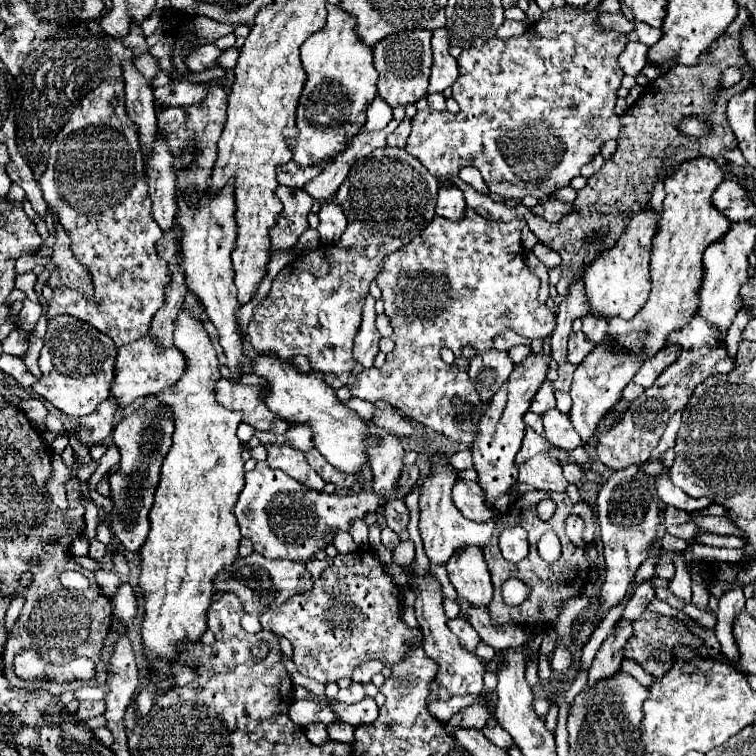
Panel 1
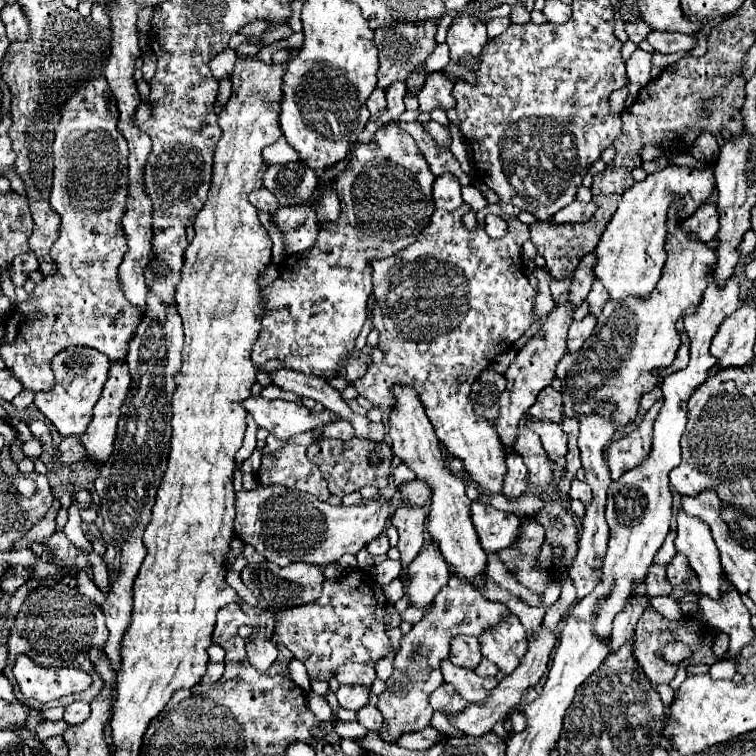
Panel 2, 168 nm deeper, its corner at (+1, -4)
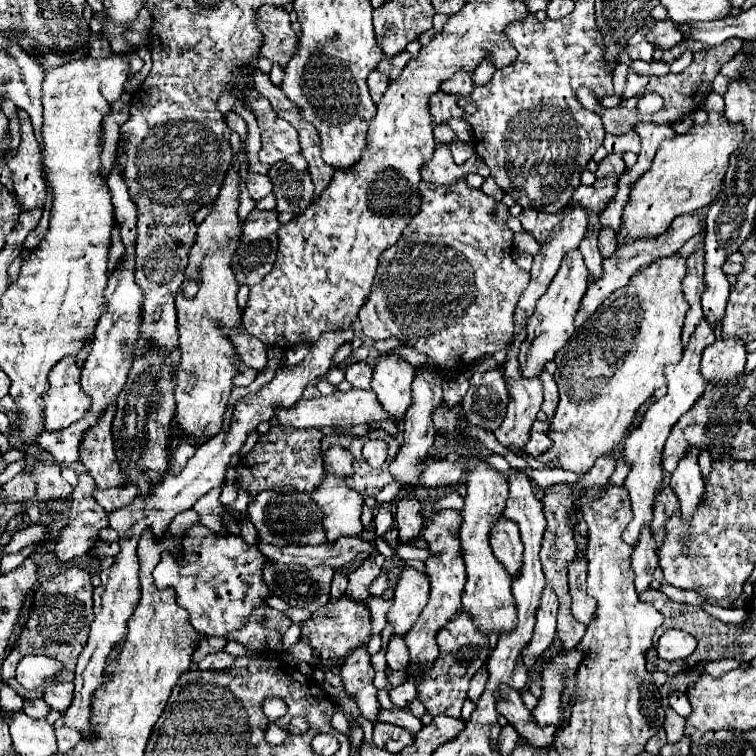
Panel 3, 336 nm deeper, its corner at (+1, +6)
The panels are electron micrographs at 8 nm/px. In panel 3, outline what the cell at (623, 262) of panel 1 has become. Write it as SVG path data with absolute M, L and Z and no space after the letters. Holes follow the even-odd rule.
M708 112L704 126L694 124L686 134L664 140L652 160L650 170L644 172L632 186L630 200L622 214L624 230L618 234L618 246L636 238L658 236L666 232L676 216L710 206L722 190L728 158L738 148L742 132L742 124L730 124L724 114Z

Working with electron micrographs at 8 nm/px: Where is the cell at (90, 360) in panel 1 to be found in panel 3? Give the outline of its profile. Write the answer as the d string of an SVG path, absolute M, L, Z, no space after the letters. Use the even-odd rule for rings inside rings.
M64 356L64 360L60 360L50 370L48 390L42 394L42 400L46 404L44 428L48 432L68 428L88 412L90 398L82 392L78 376L80 370L74 362L74 356Z

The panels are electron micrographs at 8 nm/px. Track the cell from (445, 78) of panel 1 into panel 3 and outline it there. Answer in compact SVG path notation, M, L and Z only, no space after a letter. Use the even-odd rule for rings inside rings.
M436 92L430 98L430 114L434 124L446 124L450 118L464 118L464 112L458 106L456 96L444 92Z

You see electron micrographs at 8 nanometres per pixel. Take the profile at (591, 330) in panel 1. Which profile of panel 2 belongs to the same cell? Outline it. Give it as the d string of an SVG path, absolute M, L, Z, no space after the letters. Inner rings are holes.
M596 280L586 300L588 300L588 312L590 312L594 318L598 318L598 316L602 314L604 306L606 306L606 302L608 302L608 294L606 294L606 288L604 288L604 286L602 286L602 284Z

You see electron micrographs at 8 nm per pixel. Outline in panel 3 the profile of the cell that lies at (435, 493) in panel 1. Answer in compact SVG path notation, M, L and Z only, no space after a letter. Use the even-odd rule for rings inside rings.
M404 568L394 592L394 604L386 614L386 620L392 626L392 636L404 638L404 634L410 632L420 612L428 604L428 594L430 594L428 576L414 568Z

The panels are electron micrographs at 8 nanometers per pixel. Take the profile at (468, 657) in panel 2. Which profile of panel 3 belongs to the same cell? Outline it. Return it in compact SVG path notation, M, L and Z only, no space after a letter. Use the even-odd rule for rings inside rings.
M458 612L446 628L438 630L438 660L434 660L432 668L418 680L418 700L424 704L428 714L438 716L438 714L448 714L452 718L460 716L462 704L466 700L466 690L470 678L486 664L490 656L490 646L488 646L488 636L482 636L478 628L474 628L474 620L470 620L468 612Z

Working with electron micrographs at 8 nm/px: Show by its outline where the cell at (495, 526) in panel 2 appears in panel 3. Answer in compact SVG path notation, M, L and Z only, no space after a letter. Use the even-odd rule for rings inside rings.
M500 518L498 524L492 528L490 546L494 550L494 556L498 556L498 560L506 566L508 574L516 578L522 568L522 552L524 552L518 526L506 518Z

